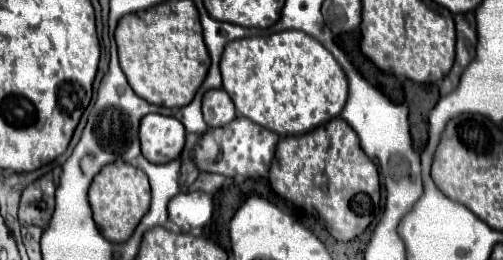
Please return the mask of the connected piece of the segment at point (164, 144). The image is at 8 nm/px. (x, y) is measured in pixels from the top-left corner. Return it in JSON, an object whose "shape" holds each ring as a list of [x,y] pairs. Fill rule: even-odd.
{"shape":[[[148,114],[140,124],[142,156],[154,164],[176,160],[186,142],[186,128],[174,116]]]}

